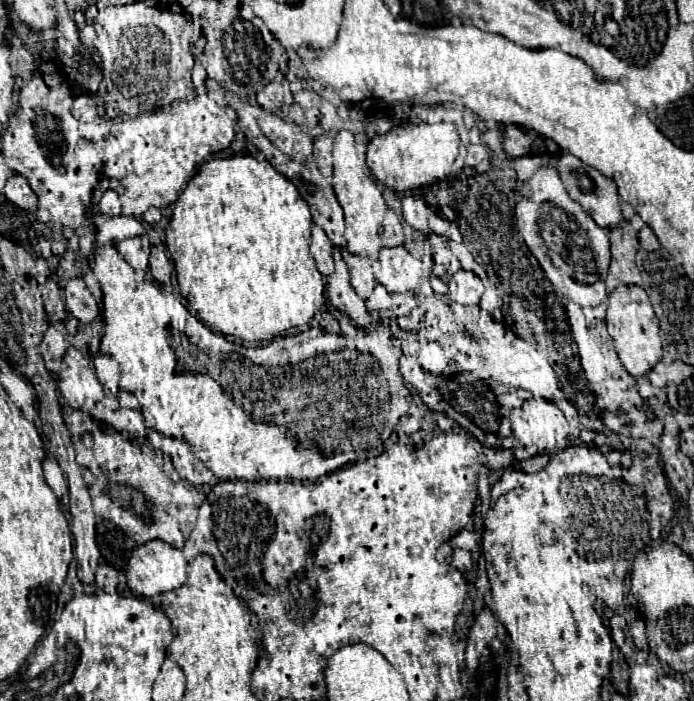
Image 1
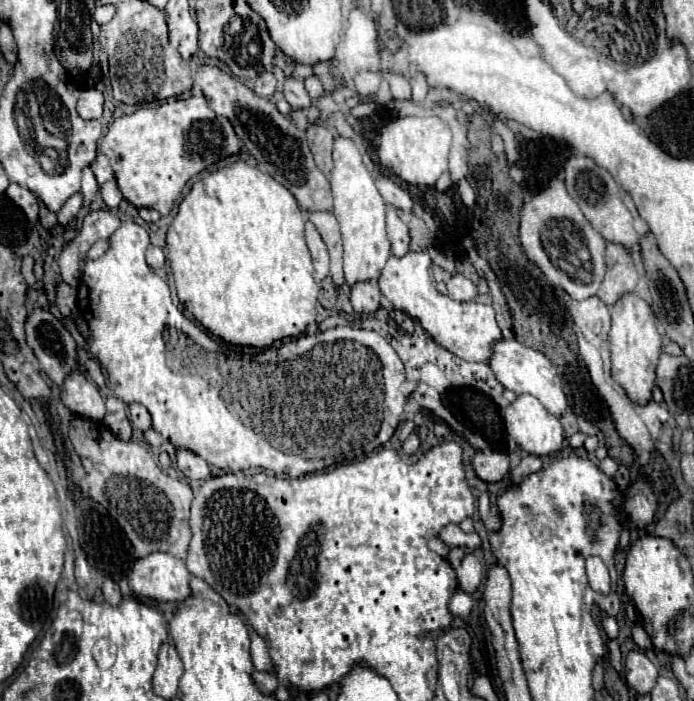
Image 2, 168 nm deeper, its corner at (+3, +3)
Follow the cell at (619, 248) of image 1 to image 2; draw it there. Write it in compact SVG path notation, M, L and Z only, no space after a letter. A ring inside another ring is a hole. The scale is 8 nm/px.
M607 244L607 274L597 292L597 296L607 304L615 304L623 294L633 292L637 286L639 274L633 262L633 256L621 244Z

